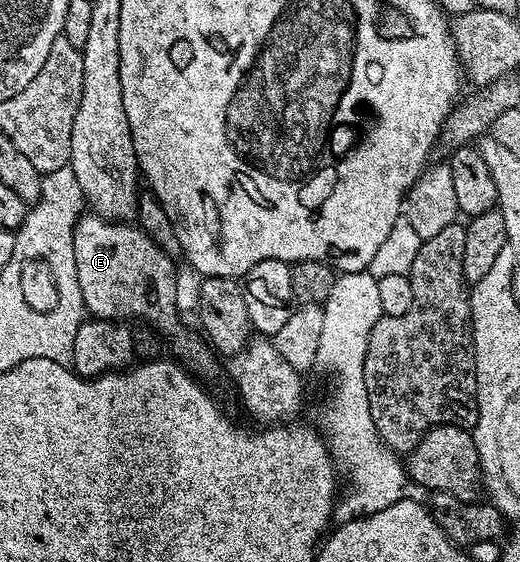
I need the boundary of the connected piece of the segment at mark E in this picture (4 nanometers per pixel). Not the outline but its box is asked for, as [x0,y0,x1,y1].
[73,213,220,381]

